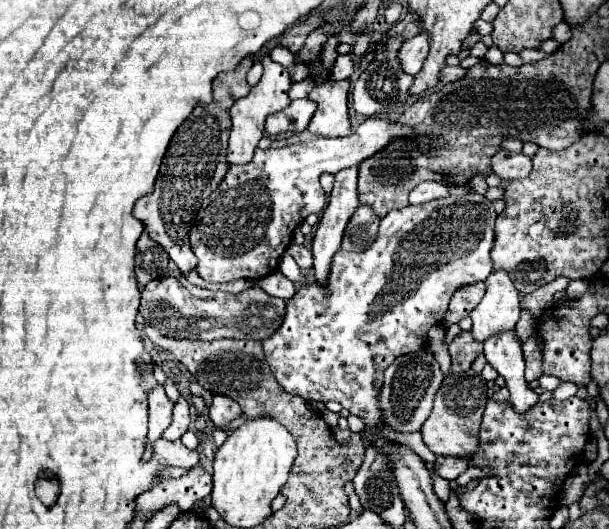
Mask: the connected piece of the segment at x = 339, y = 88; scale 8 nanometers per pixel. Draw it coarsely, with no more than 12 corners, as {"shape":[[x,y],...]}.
{"shape":[[326,81],[308,95],[318,109],[310,131],[350,135],[348,81]]}

